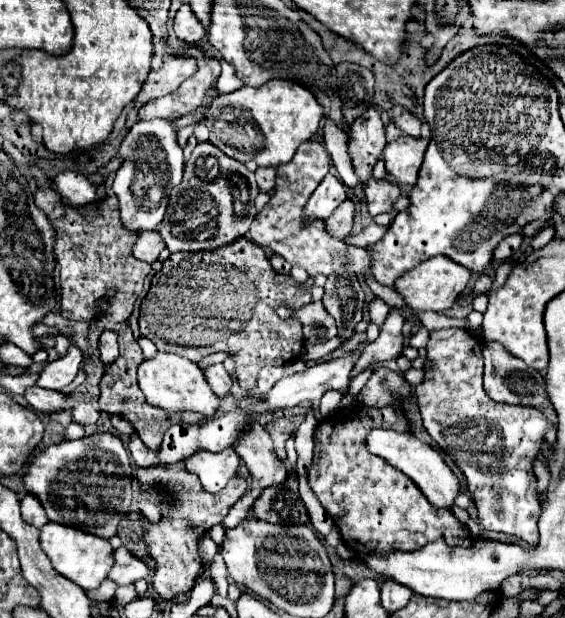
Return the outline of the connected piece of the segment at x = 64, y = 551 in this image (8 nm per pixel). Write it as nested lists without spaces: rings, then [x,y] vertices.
[[[48,522],[40,530],[40,546],[52,560],[56,572],[84,590],[98,588],[108,578],[108,572],[114,566],[114,552],[108,540],[96,538],[94,534],[84,534],[80,530],[70,530],[70,526],[60,526],[56,522]]]

